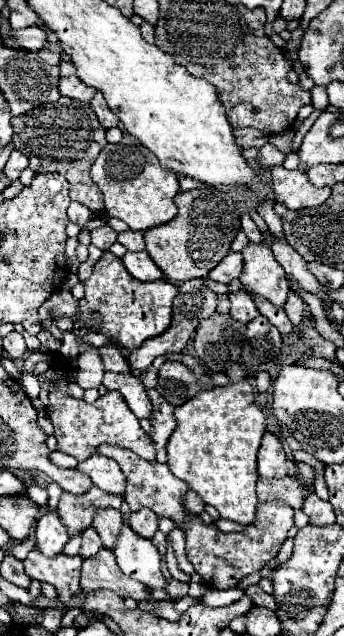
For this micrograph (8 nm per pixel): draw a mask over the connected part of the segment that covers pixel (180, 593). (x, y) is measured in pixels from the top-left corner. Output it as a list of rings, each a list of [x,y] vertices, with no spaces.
[[[169,574],[165,576],[165,580],[167,580],[167,586],[165,586],[165,592],[169,594],[169,598],[171,600],[179,600],[179,598],[183,598],[183,596],[187,596],[187,584],[183,584],[183,582],[179,582],[179,580],[173,580]]]

